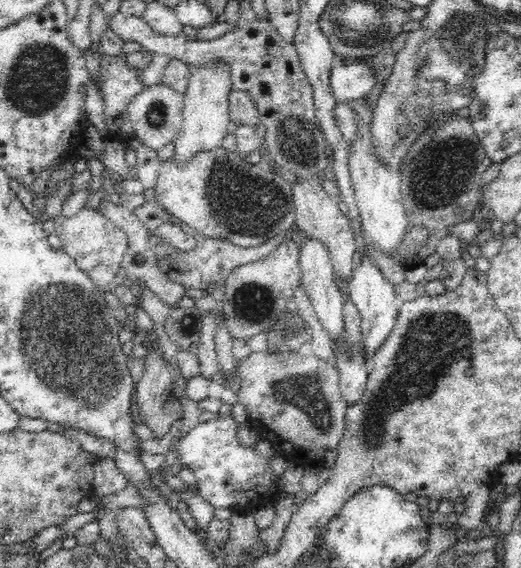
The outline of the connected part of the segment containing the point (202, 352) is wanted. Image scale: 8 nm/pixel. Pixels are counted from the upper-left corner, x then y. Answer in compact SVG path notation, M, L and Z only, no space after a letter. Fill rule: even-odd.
M202 311L199 314L202 317L202 323L200 323L199 327L201 338L197 343L199 349L197 353L200 370L199 375L212 382L212 377L216 375L216 371L219 371L219 361L214 343L216 319L212 311Z

